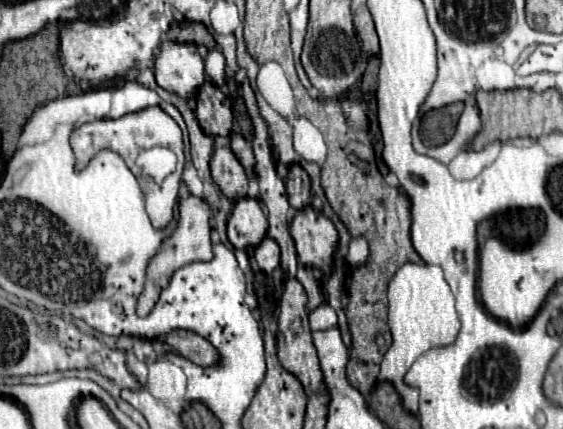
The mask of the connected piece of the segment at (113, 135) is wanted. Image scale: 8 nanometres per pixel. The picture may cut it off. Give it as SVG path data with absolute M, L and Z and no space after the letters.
M148 106L140 112L132 112L132 114L124 114L116 120L96 120L90 124L82 124L78 128L72 130L70 134L70 146L74 150L74 158L76 158L76 170L82 170L100 150L114 150L118 152L126 166L132 170L132 174L142 182L142 174L140 168L136 166L136 158L140 154L140 150L146 148L154 148L154 146L162 146L172 150L178 156L178 168L182 172L184 168L184 144L182 144L182 130L180 126L160 108L160 106Z

